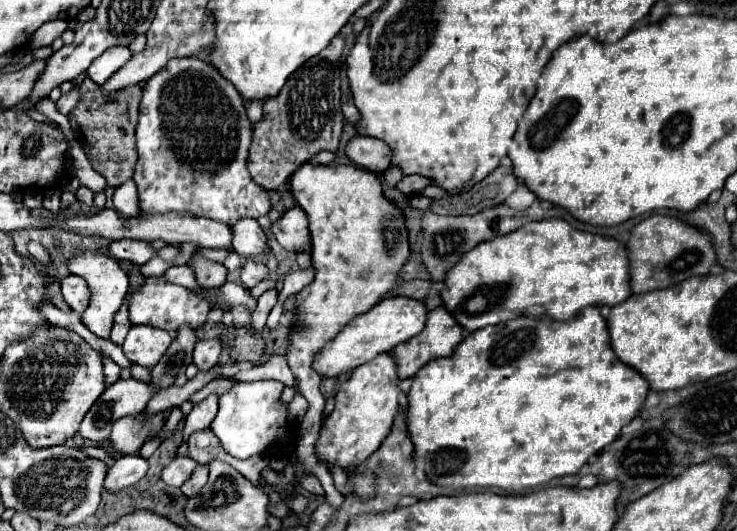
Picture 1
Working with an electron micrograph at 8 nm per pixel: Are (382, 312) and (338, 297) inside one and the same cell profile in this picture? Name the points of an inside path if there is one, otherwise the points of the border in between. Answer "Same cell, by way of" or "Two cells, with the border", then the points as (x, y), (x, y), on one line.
Two cells, with the border (321, 349), (328, 345), (341, 332), (341, 329), (349, 324), (349, 321), (366, 313), (377, 305), (379, 301), (388, 296), (388, 294), (392, 293)

